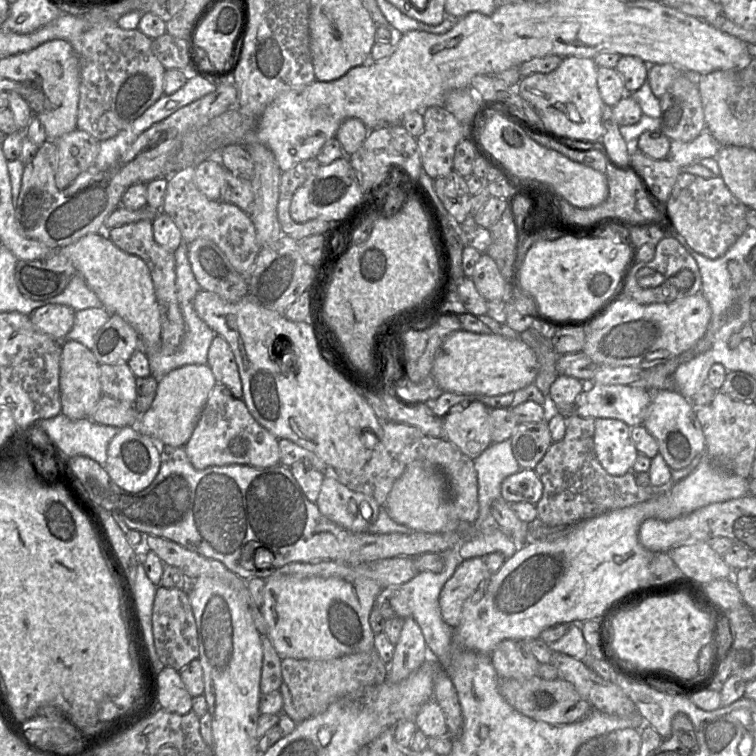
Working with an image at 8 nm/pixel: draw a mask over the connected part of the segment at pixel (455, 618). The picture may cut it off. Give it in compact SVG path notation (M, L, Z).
M493 552L461 561L454 574L444 584L439 595L441 616L446 624L453 628L458 626L465 600L478 589L482 582L486 581L491 575L496 573L504 564L505 560L506 558L502 553Z

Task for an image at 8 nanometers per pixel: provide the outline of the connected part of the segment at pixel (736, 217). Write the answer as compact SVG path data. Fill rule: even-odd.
M682 171L666 206L673 230L680 233L693 250L710 259L723 256L749 226L746 211L751 208L730 192L720 176L706 179Z

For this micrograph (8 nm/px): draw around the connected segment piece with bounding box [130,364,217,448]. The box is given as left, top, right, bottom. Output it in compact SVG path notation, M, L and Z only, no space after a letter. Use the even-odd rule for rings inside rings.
M188 364L172 370L158 382L156 396L151 407L146 413L139 416L135 425L130 427L134 427L139 434L152 438L160 445L184 447L189 441L216 383L217 380L208 364Z

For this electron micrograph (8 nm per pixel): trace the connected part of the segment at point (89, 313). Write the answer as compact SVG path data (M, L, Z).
M104 307L76 311L74 324L65 340L78 341L92 350L99 329L109 320L111 313Z

